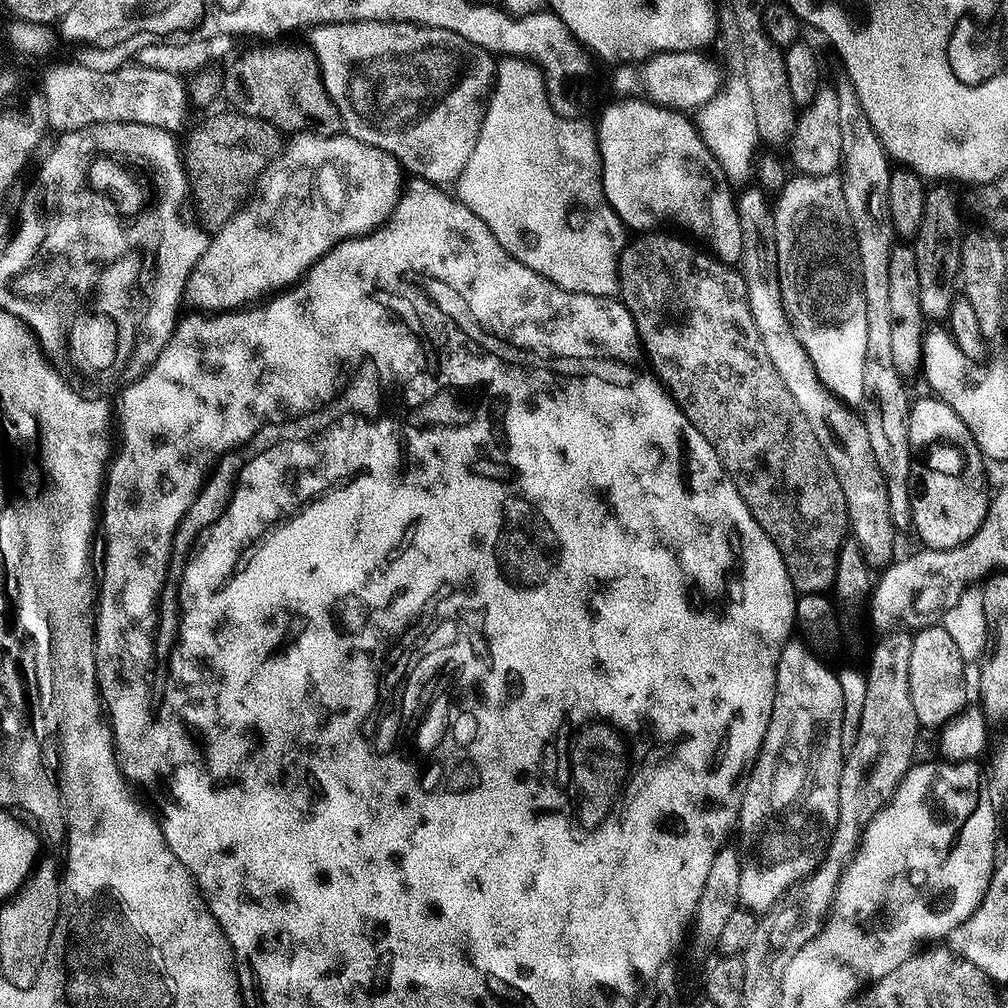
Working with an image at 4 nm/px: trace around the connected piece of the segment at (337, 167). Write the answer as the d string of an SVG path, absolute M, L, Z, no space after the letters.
M297 132L289 140L292 141L290 141L289 144L287 141L287 143L281 147L280 154L275 156L274 159L261 170L260 177L256 180L250 195L245 199L240 209L214 233L211 239L209 239L206 254L202 254L202 258L198 258L198 262L194 266L194 270L188 279L188 284L184 288L184 300L187 301L187 303L192 303L193 306L196 307L193 309L199 310L204 314L219 314L222 312L235 312L237 310L247 309L249 306L255 305L257 302L263 301L273 294L279 294L291 288L293 284L303 280L309 270L315 266L331 248L341 244L343 240L355 240L358 236L366 236L374 229L381 228L381 226L392 217L392 212L395 210L396 204L400 200L400 193L402 191L402 180L400 184L402 169L400 163L397 162L393 156L386 154L382 150L378 150L374 146L370 146L366 142L358 142L358 138L347 134L341 134L339 136L319 136L317 132Z

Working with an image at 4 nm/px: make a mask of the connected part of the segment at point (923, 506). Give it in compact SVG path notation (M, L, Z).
M928 394L925 400L911 405L908 410L908 433L910 434L910 450L912 451L912 466L915 479L920 479L920 485L915 485L915 495L910 500L910 522L920 535L920 544L925 548L957 548L982 526L988 513L990 503L990 488L984 481L985 457L980 455L980 448L974 442L970 430L966 430L966 422L954 414L954 410L935 395Z

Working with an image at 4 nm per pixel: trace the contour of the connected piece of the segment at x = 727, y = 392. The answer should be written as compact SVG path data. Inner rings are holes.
M652 230L647 234L637 235L636 240L629 239L624 245L624 251L620 253L620 291L619 299L623 300L626 310L630 310L630 314L634 318L634 324L640 334L640 342L646 353L647 359L650 361L652 370L659 376L661 383L672 397L676 399L676 405L679 406L686 414L686 418L698 430L698 434L702 434L710 442L710 446L714 446L714 450L718 454L718 458L722 462L724 469L728 471L728 476L734 482L734 486L738 490L738 494L742 494L742 502L746 502L746 506L750 510L750 514L754 514L754 522L758 522L758 526L762 526L762 530L766 530L766 534L774 542L774 546L778 546L778 554L782 554L782 562L786 562L786 574L790 578L790 582L796 587L797 593L803 594L806 592L823 592L827 593L829 589L836 583L836 571L838 570L838 554L840 548L844 545L844 541L849 539L850 525L848 522L848 511L846 510L846 494L842 494L842 486L838 482L838 478L834 474L834 470L830 466L830 462L826 458L826 454L822 450L822 446L818 442L818 438L814 434L814 430L810 430L810 422L806 422L806 418L802 414L802 410L798 410L798 406L794 402L794 398L790 398L790 390L786 390L786 382L782 382L782 378L778 378L778 370L774 370L774 362L770 362L770 354L766 354L766 346L762 346L762 334L758 334L758 326L754 326L754 314L750 314L750 306L748 305L748 291L746 290L746 282L743 275L735 267L723 264L722 261L716 259L715 256L707 251L701 250L695 243L689 242L687 239L681 238L679 235L667 236L667 231Z

